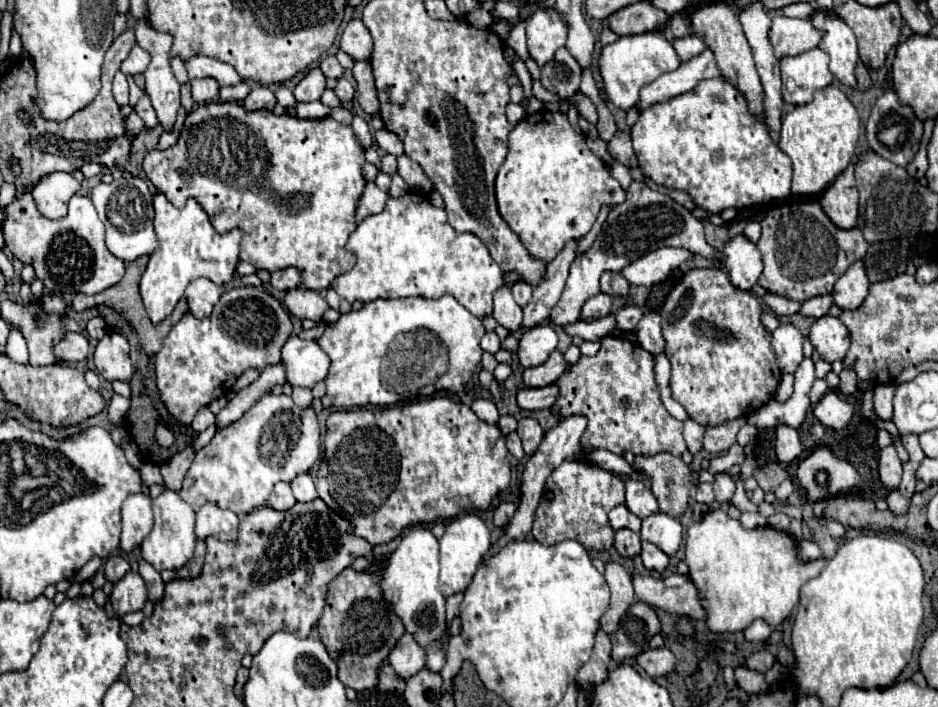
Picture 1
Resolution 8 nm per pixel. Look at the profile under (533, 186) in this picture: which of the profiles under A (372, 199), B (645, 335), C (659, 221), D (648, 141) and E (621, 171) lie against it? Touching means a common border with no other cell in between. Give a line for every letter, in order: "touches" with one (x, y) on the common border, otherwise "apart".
A: apart
B: apart
C: touches (622, 201)
D: apart
E: touches (615, 178)

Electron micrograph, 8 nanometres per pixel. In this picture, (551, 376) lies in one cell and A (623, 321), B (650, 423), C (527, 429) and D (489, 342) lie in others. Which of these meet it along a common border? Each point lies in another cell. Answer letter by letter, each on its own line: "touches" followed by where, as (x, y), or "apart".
A: apart
B: touches (561, 376)
C: apart
D: apart

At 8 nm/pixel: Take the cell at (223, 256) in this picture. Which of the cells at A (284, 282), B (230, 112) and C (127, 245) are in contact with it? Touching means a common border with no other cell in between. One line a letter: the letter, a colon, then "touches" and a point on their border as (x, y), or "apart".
A: apart
B: touches (208, 218)
C: touches (153, 226)

